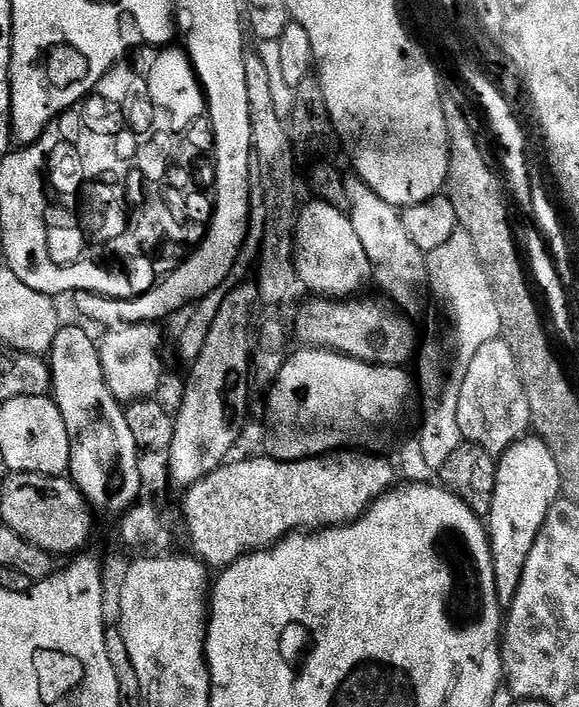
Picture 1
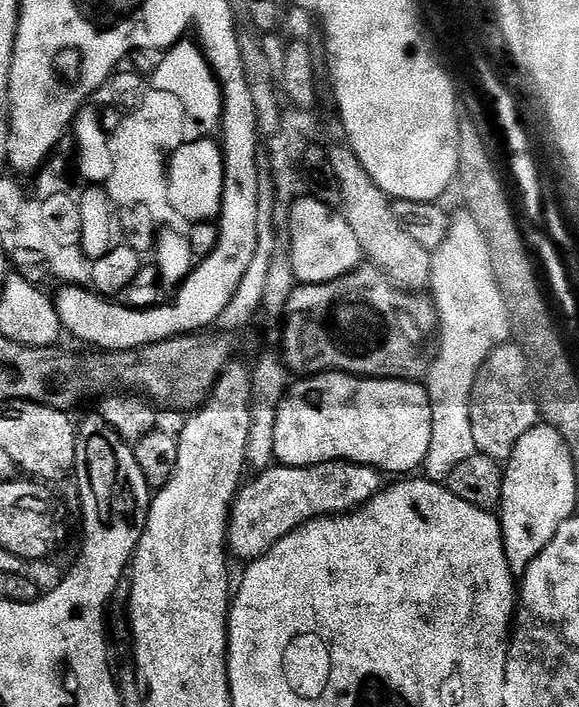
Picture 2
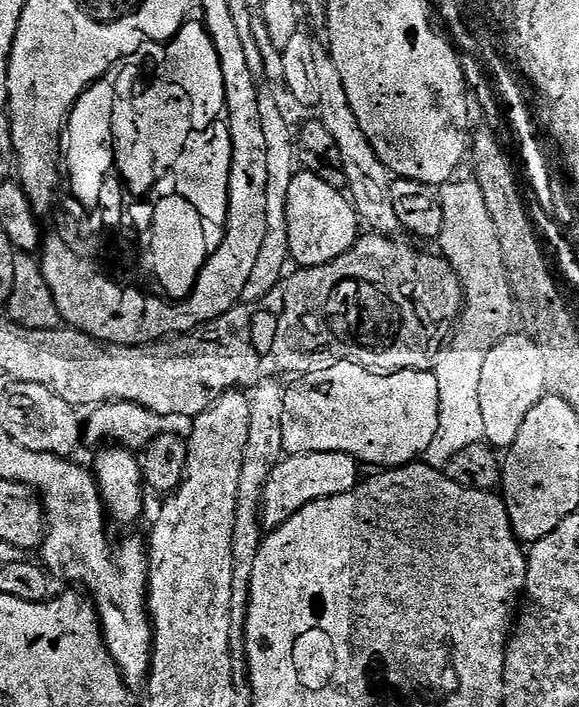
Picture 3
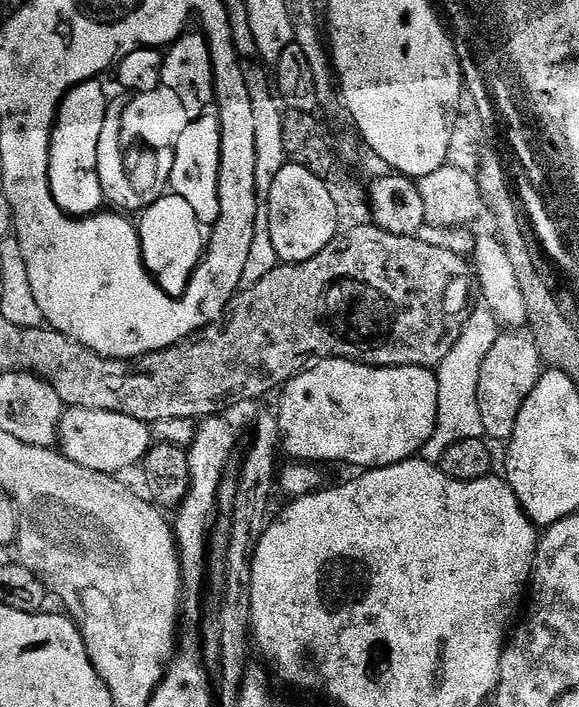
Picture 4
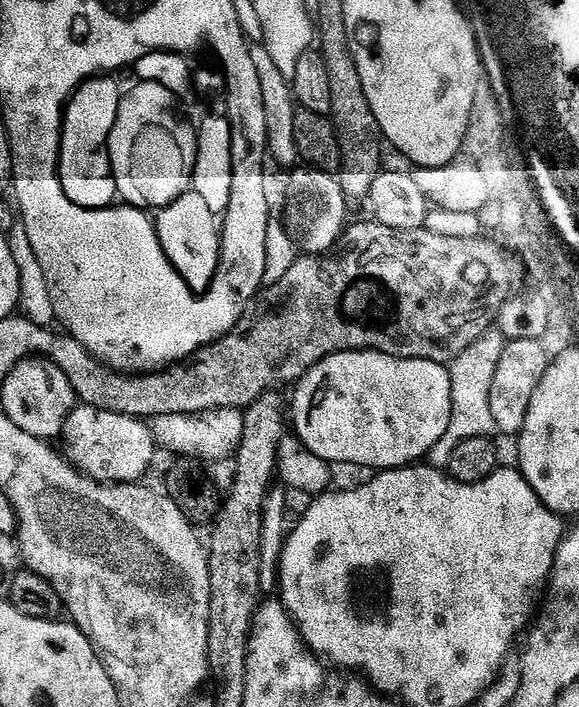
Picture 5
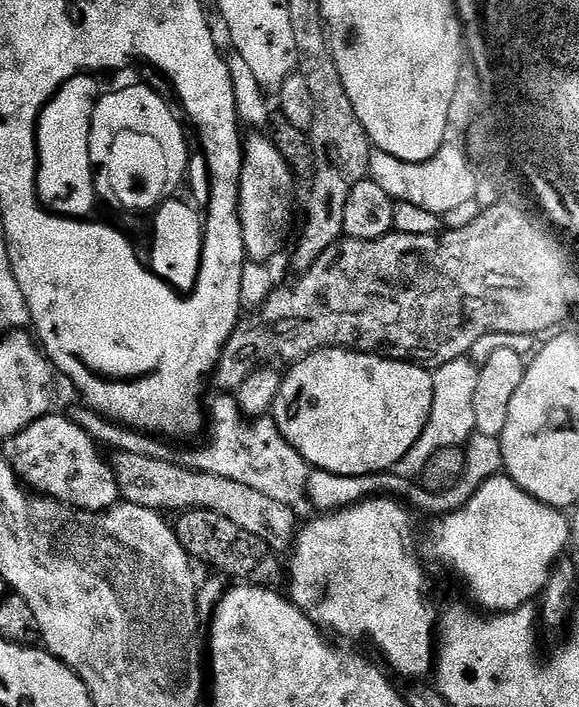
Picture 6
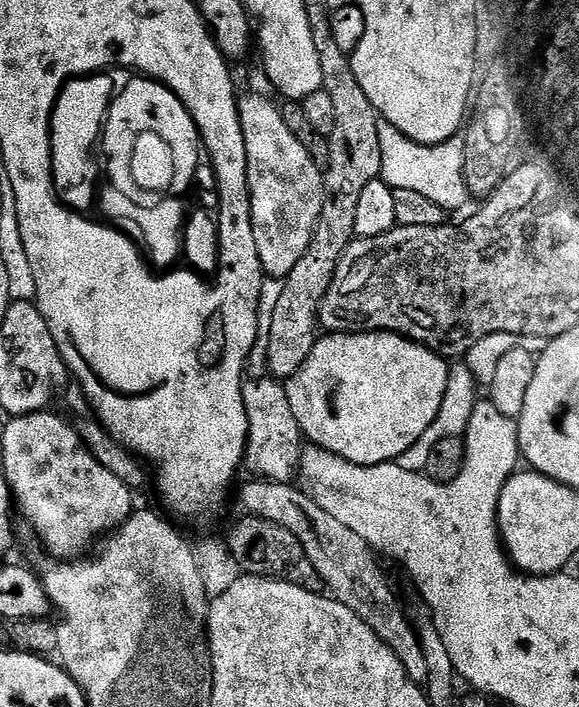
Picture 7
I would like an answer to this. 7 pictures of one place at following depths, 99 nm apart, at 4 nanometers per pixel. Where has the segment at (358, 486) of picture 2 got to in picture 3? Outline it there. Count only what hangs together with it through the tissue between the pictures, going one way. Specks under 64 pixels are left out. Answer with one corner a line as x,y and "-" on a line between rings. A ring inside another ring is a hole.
307,452
285,457
284,462
275,463
262,491
259,522
265,531
284,525
298,510
317,499
331,499
344,495
357,487
359,465
350,455
341,452

